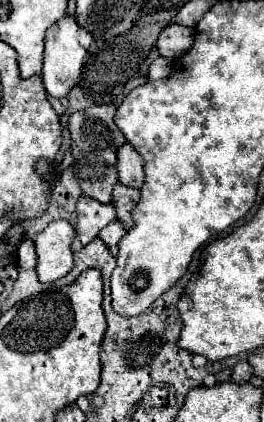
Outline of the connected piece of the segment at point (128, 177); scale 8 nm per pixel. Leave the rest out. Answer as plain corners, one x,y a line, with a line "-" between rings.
129,143
123,145
117,153
117,171
119,171
119,181
125,183
127,187
141,189
141,185
145,183
141,155

